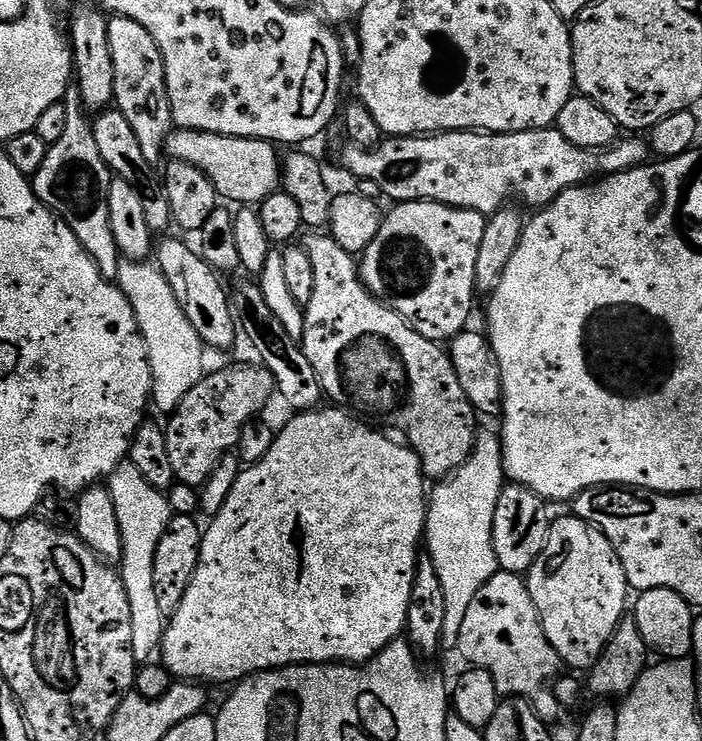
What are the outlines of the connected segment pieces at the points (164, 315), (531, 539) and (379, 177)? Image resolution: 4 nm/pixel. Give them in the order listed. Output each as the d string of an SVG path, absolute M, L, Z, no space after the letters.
M121 259L115 283L122 294L126 294L142 338L146 342L152 371L151 403L158 411L164 412L163 414L171 414L182 402L182 398L205 376L206 345L198 330L190 326L190 318L186 318L184 308L174 296L170 283L155 263Z
M505 483L502 494L498 498L498 510L494 510L494 530L492 545L496 555L496 563L505 572L526 574L534 566L534 562L542 554L548 541L549 505L538 494L520 484Z
M555 126L503 134L469 130L394 136L381 139L375 148L360 148L353 143L347 147L340 156L345 170L357 181L373 181L382 197L390 198L392 202L429 200L451 208L474 210L486 218L505 207L509 203L508 196L516 191L524 192L524 200L532 210L539 210L551 204L567 188L583 185L601 173L638 168L650 156L645 141L643 144L640 140L624 138L617 139L615 144L601 152L579 148Z

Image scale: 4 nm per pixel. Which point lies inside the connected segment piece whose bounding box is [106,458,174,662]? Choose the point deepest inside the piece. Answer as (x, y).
(143, 512)

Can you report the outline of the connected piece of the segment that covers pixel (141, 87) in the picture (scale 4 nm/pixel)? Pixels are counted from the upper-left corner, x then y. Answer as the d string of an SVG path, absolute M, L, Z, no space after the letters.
M117 16L109 19L110 54L114 54L114 101L115 107L126 116L130 127L138 136L138 143L148 160L159 161L159 156L165 155L164 143L168 141L169 132L173 131L172 107L168 97L168 74L164 67L164 59L154 42L154 38L137 20L128 16Z

